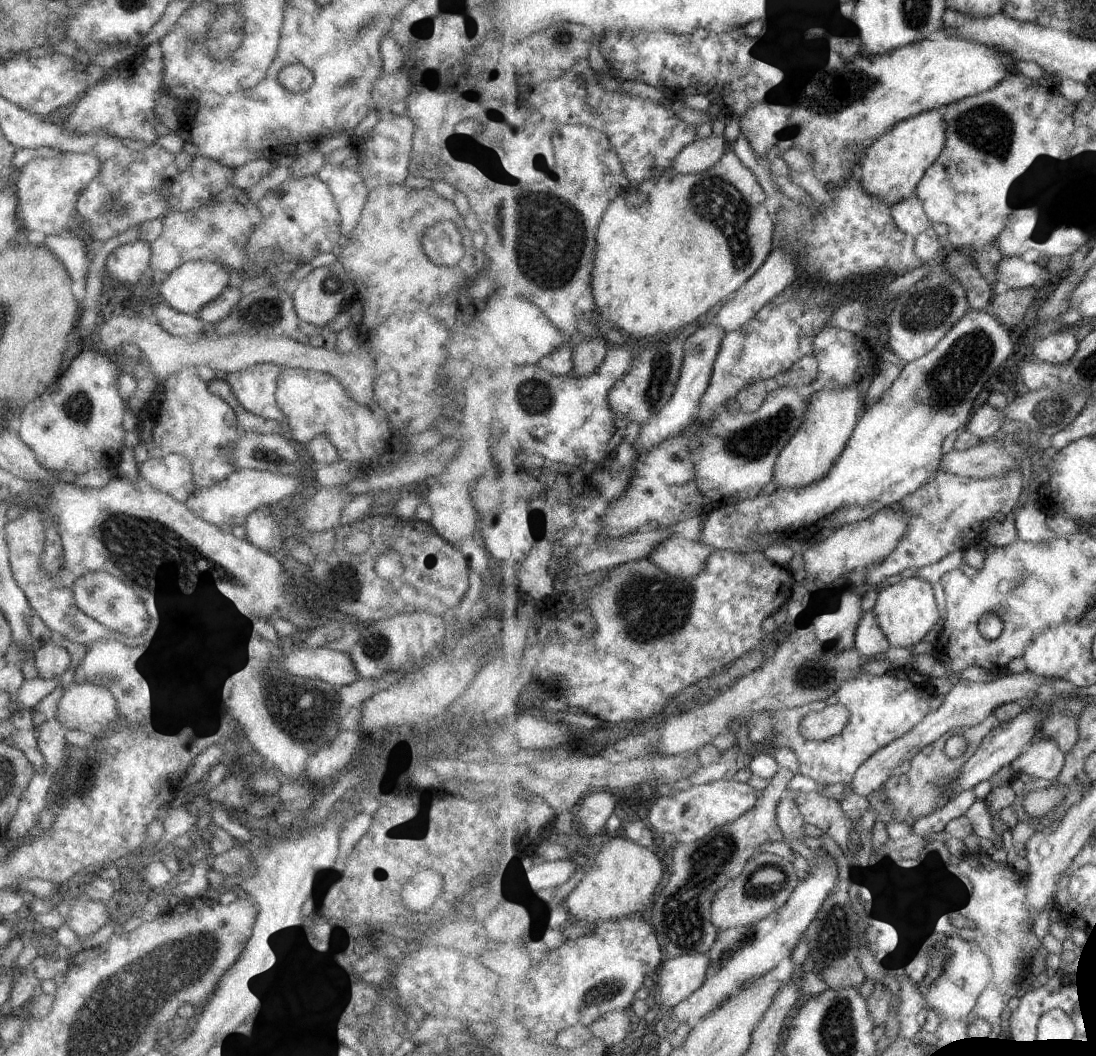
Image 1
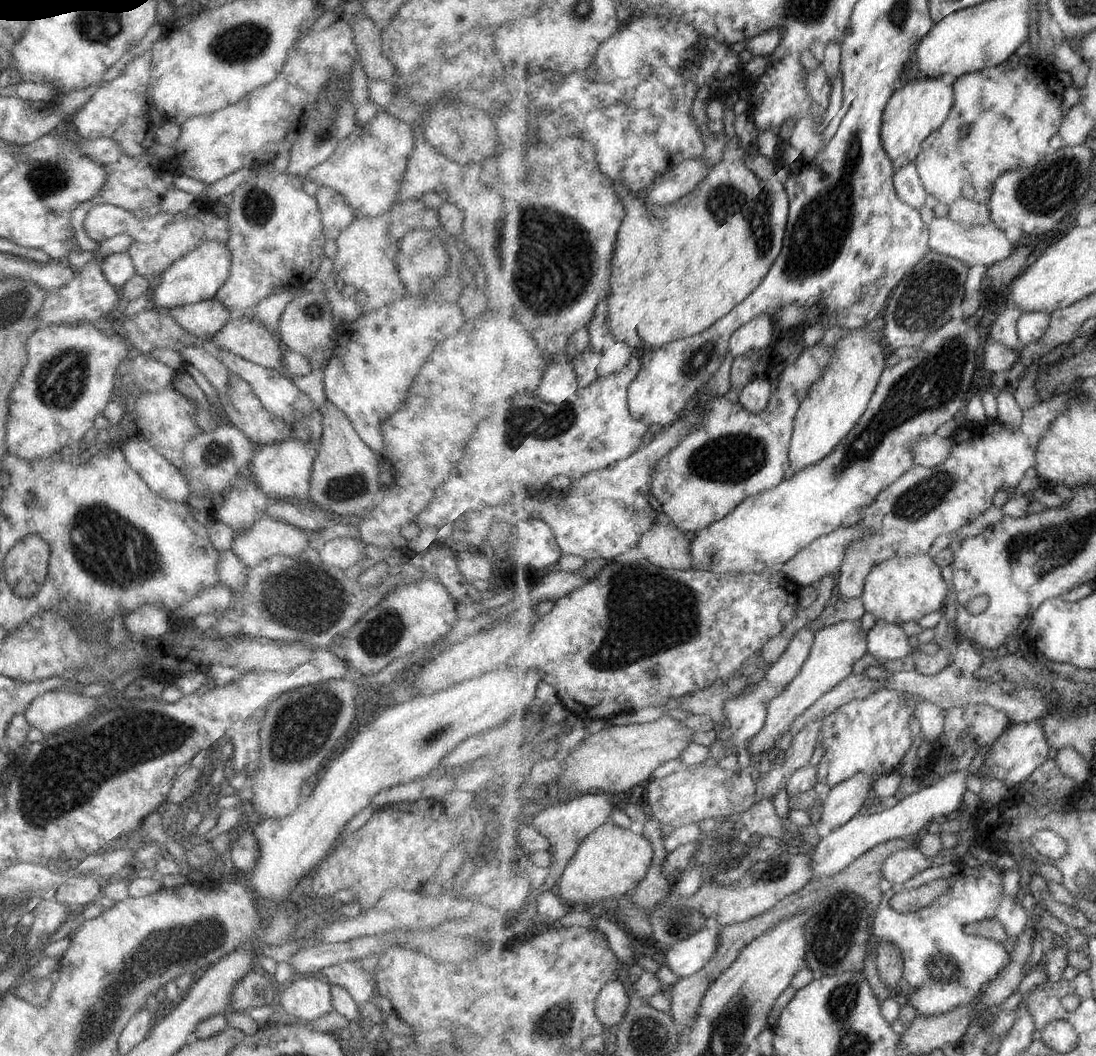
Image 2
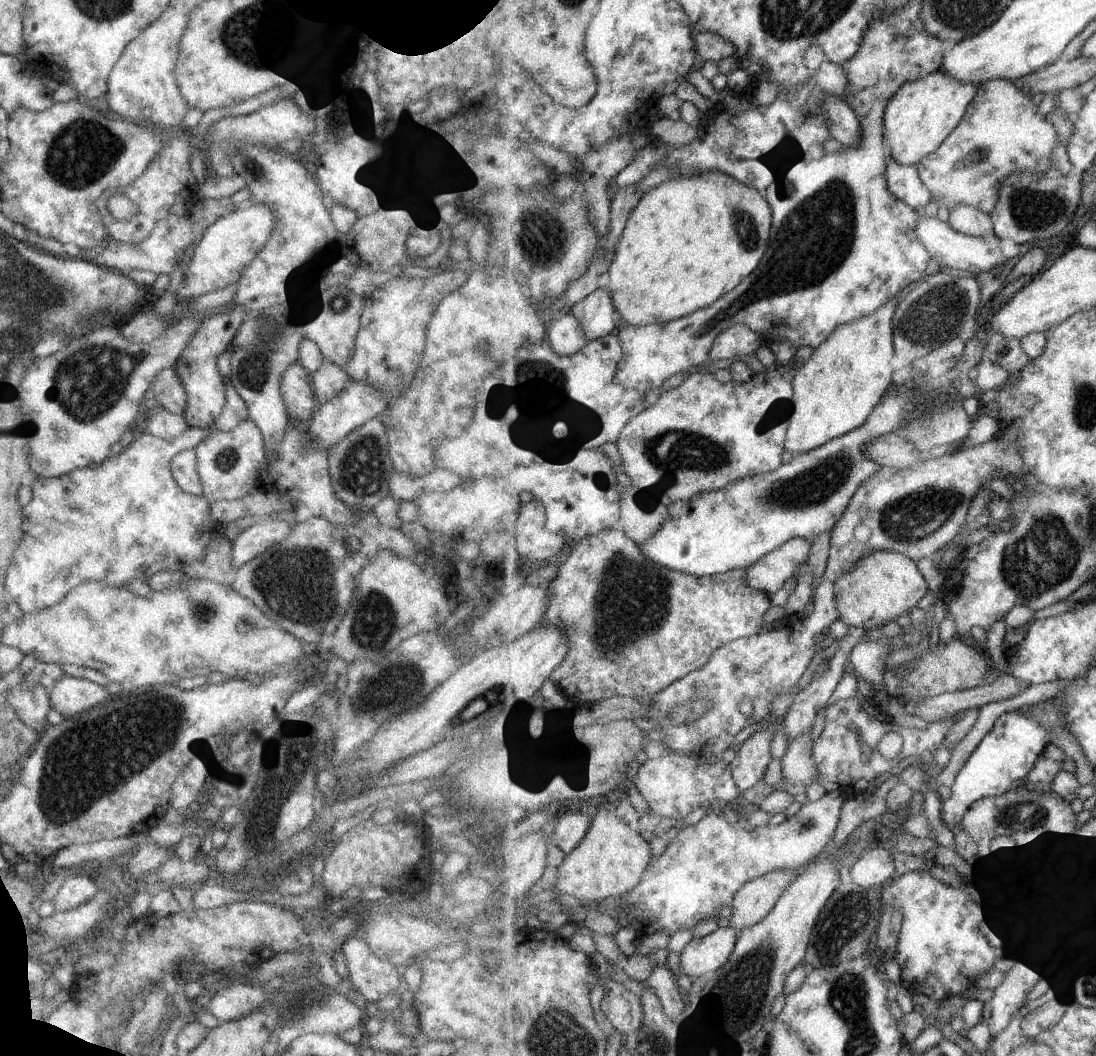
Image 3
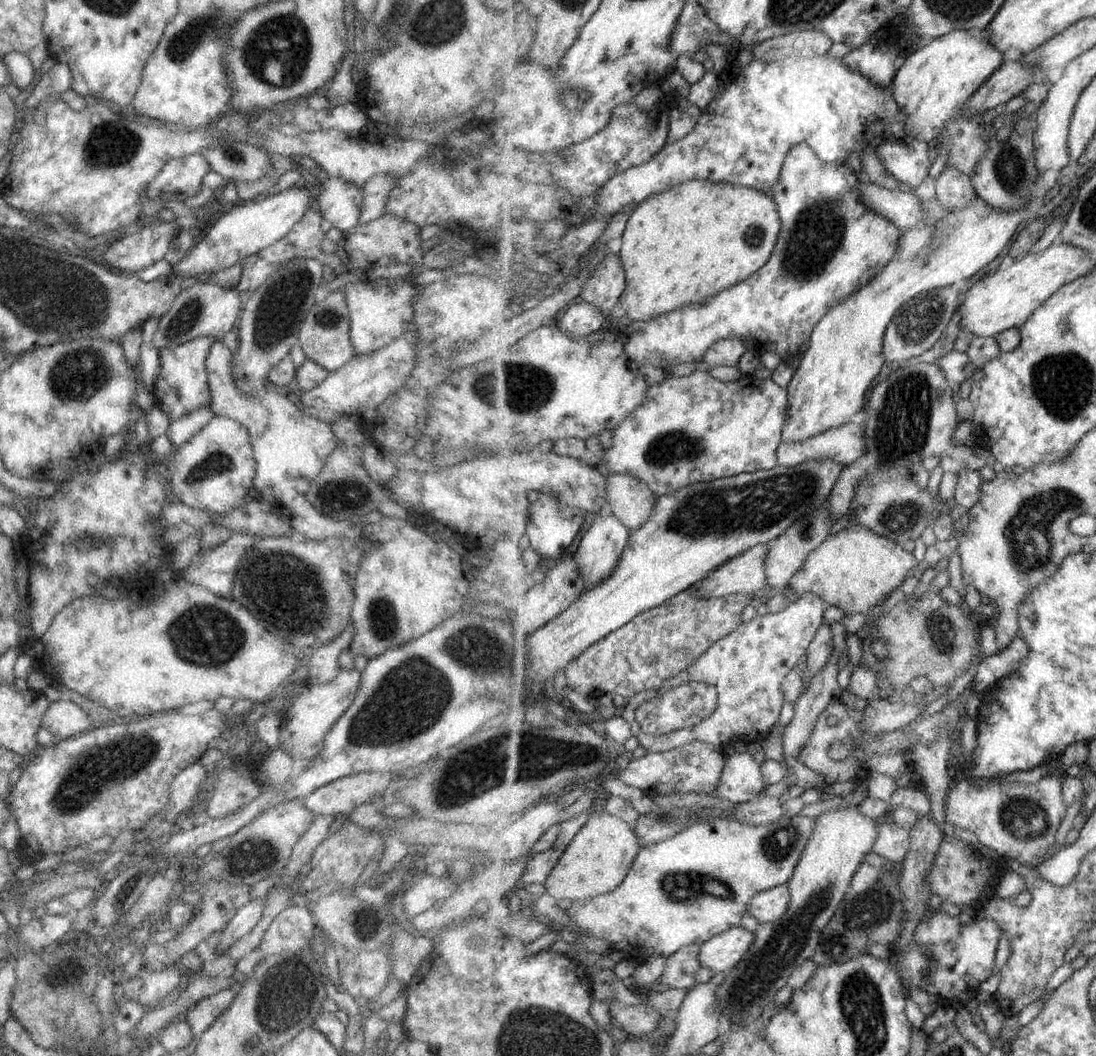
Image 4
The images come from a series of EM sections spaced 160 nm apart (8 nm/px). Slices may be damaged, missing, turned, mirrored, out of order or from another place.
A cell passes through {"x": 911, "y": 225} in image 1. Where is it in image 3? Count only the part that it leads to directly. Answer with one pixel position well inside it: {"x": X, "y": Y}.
{"x": 905, "y": 182}

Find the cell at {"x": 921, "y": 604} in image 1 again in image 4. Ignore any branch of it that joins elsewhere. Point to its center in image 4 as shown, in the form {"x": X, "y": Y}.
{"x": 856, "y": 569}

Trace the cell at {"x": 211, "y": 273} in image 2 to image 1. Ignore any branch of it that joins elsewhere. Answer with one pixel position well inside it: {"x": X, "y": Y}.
{"x": 188, "y": 289}

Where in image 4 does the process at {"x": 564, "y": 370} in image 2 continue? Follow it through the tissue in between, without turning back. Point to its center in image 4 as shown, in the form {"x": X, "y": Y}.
{"x": 581, "y": 321}

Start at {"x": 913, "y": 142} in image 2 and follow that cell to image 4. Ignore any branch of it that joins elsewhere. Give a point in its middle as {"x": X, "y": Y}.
{"x": 933, "y": 84}

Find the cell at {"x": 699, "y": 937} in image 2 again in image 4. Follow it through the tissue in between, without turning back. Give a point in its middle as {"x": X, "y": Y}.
{"x": 721, "y": 955}

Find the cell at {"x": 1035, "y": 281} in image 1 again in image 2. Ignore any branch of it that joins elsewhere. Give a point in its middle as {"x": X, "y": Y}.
{"x": 975, "y": 246}

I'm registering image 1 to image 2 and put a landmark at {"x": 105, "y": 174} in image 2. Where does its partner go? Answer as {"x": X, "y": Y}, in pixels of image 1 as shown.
{"x": 123, "y": 157}

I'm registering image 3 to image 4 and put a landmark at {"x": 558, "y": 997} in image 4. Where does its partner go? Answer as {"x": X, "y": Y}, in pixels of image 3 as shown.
{"x": 573, "y": 1000}

